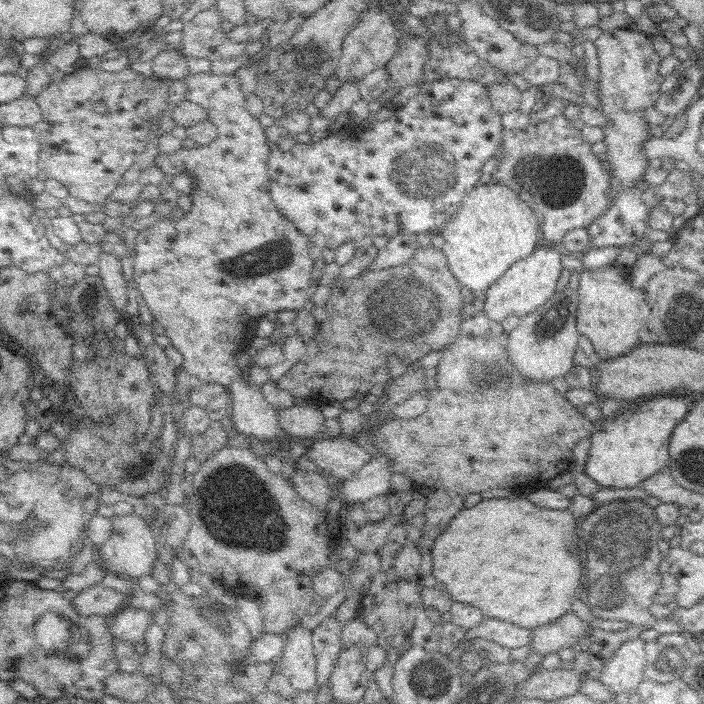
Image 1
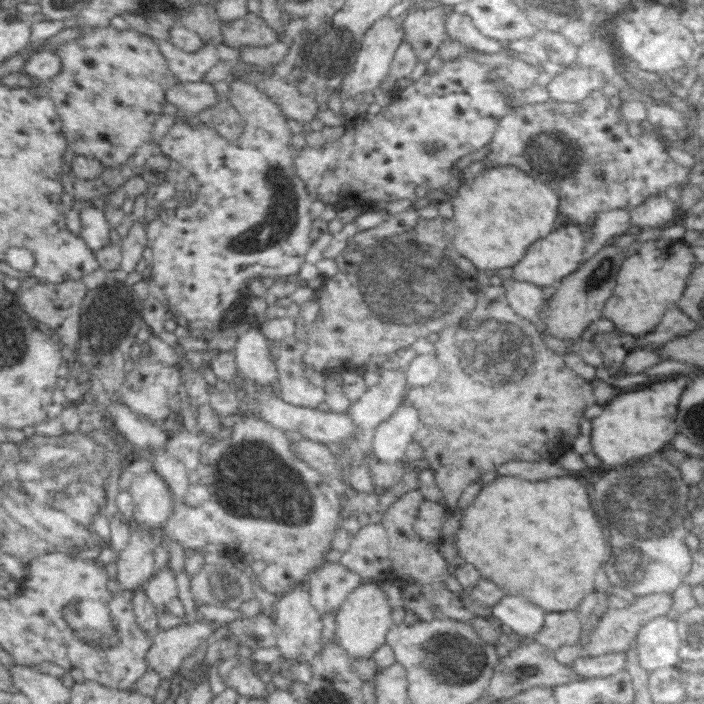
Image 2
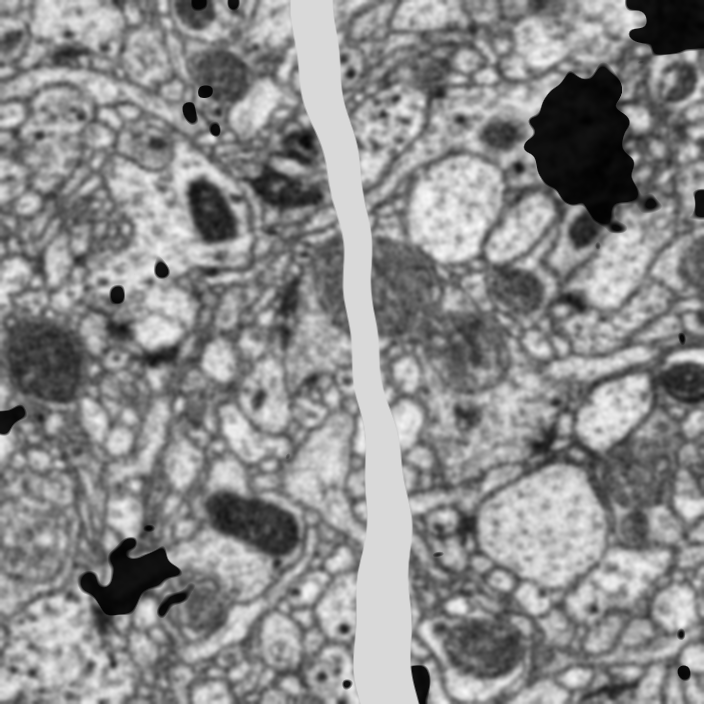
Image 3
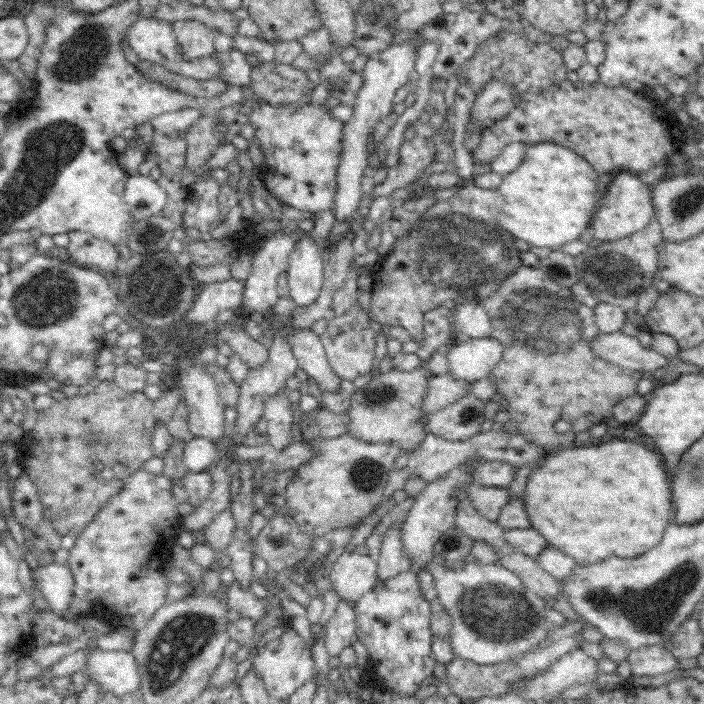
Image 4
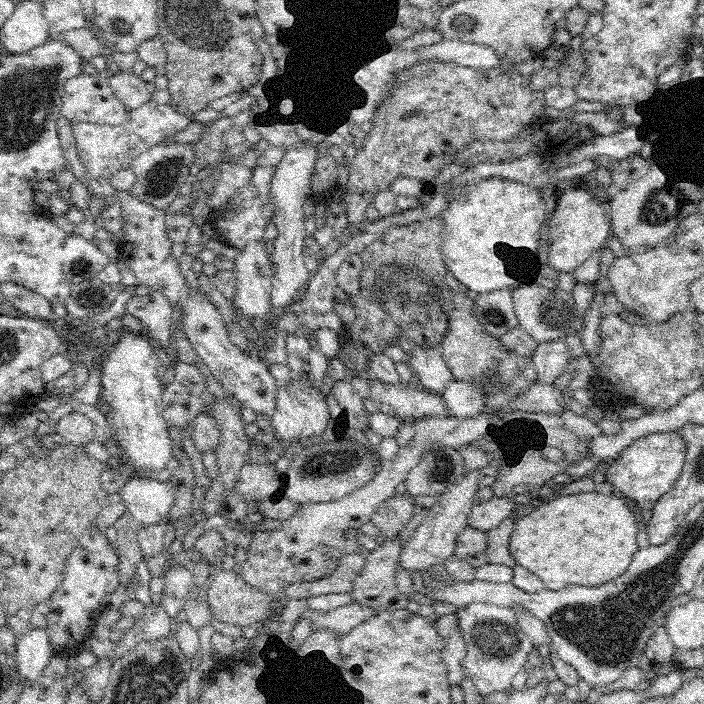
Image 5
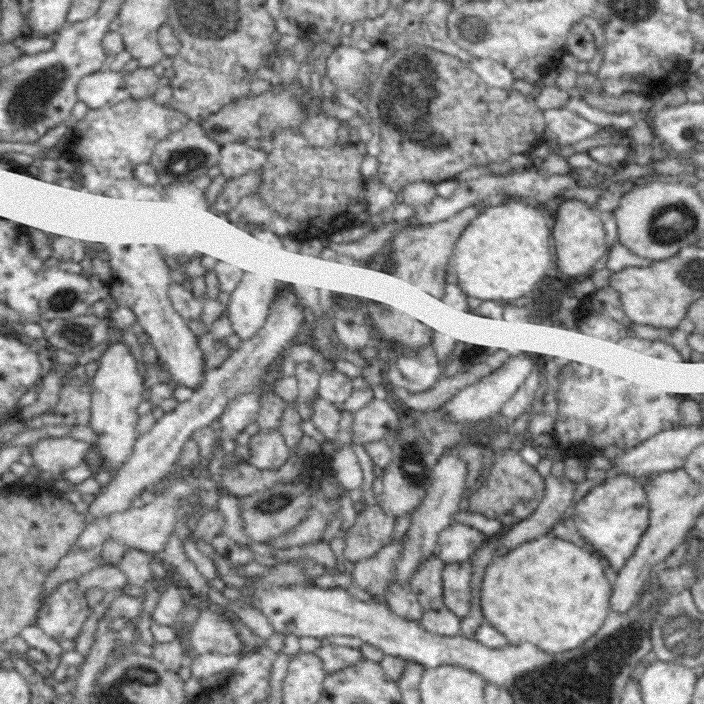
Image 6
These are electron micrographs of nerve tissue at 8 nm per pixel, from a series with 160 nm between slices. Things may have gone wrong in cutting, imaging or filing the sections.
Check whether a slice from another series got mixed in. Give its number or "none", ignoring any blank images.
none

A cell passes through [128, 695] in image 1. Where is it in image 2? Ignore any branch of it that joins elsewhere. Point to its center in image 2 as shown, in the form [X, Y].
[168, 651]

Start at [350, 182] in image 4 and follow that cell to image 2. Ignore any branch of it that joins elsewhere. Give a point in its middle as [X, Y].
[378, 47]

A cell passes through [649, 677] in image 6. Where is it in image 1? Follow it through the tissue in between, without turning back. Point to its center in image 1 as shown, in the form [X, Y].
[624, 671]

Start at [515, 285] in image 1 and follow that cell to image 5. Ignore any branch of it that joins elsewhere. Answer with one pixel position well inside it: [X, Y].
[579, 227]

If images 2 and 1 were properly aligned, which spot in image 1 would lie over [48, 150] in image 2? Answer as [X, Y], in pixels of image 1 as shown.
[35, 177]

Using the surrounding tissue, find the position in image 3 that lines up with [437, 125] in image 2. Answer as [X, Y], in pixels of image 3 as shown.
[382, 126]

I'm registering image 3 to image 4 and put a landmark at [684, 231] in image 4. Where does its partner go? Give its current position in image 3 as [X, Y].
[600, 238]

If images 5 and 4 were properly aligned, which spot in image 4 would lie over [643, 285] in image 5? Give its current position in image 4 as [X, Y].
[700, 258]

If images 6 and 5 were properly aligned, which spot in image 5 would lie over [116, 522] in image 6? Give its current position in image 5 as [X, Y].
[138, 493]

